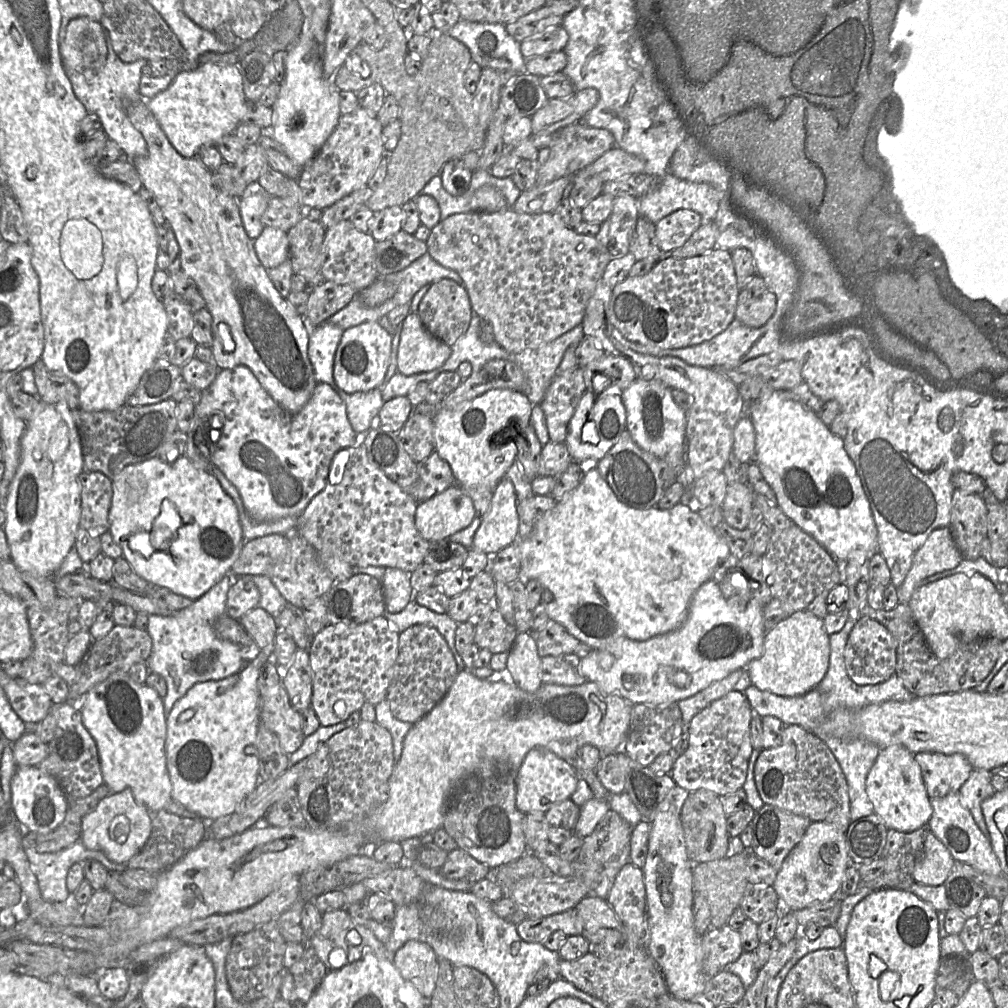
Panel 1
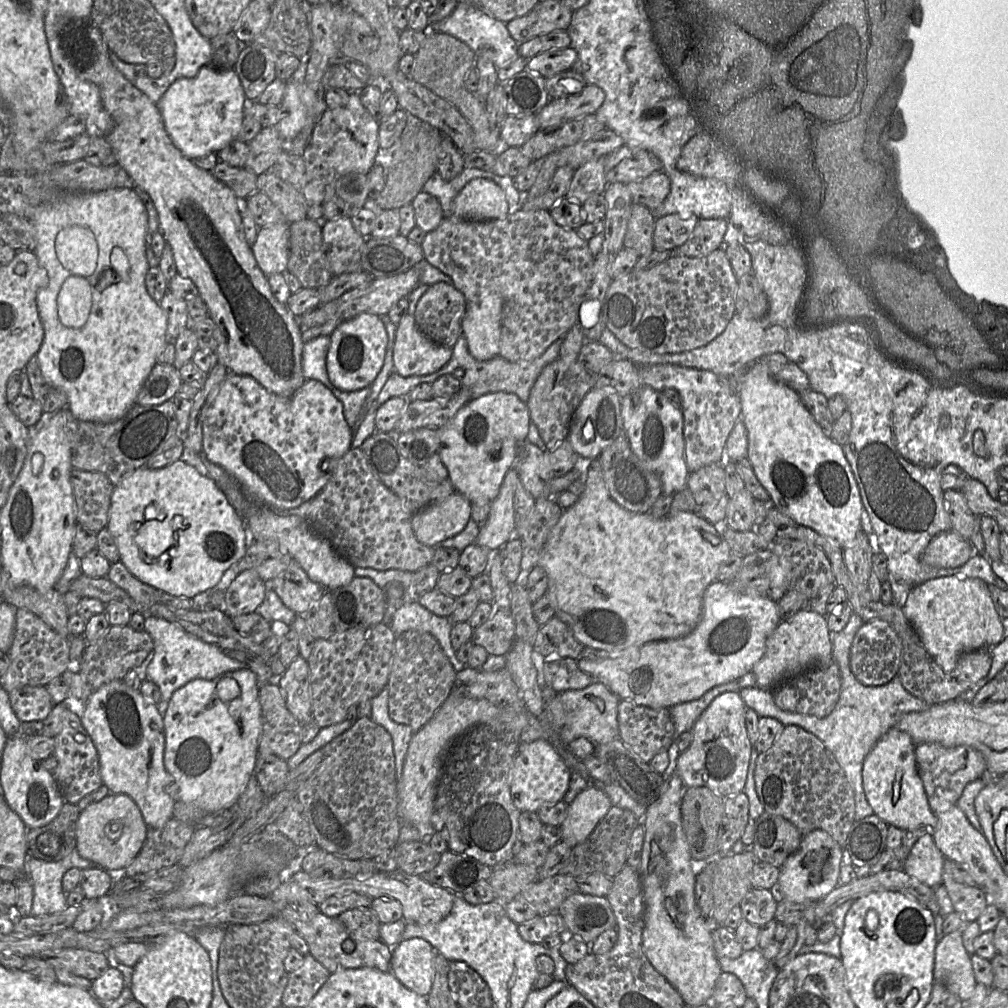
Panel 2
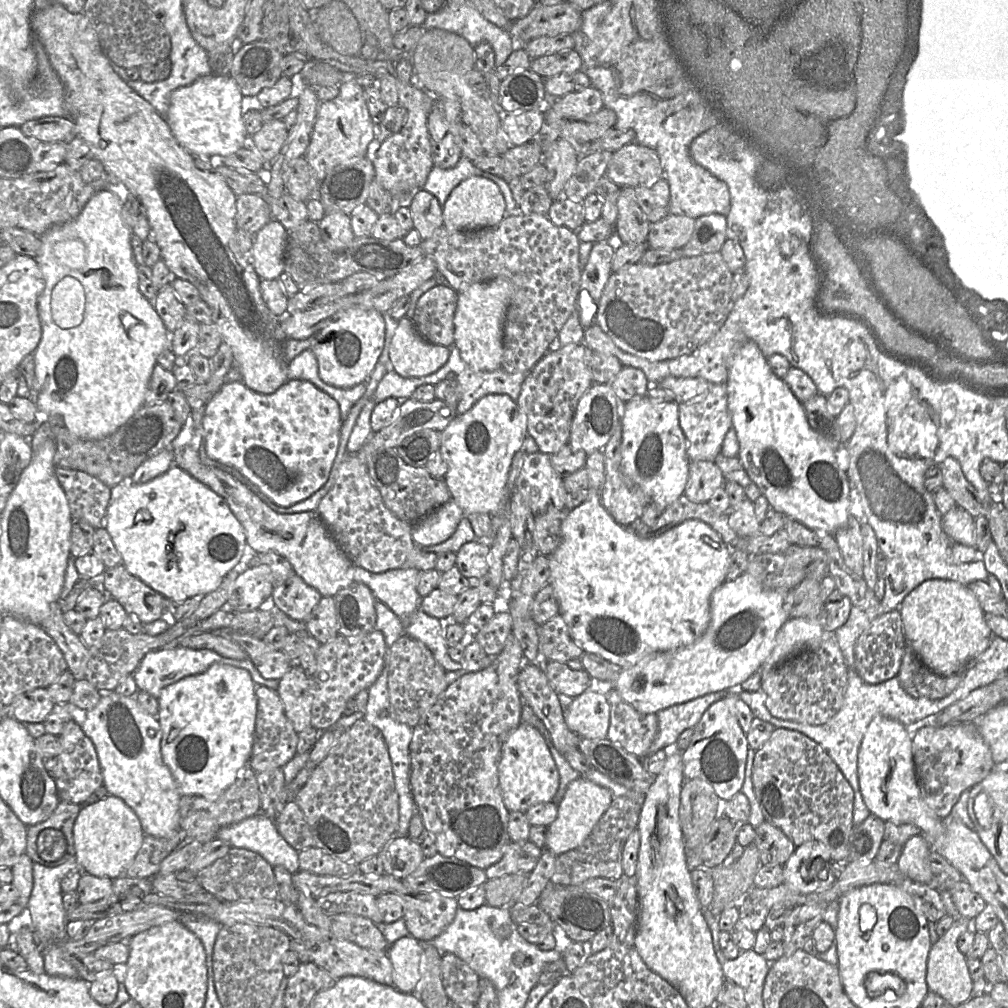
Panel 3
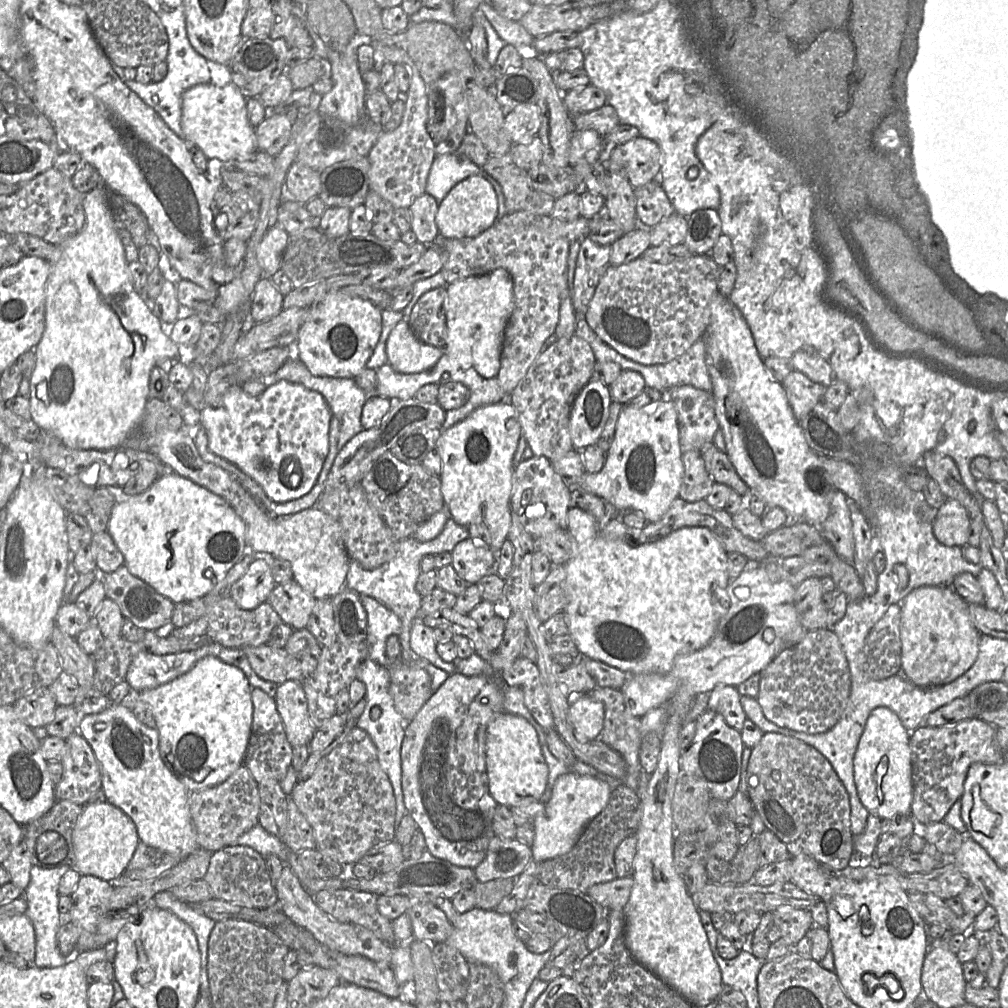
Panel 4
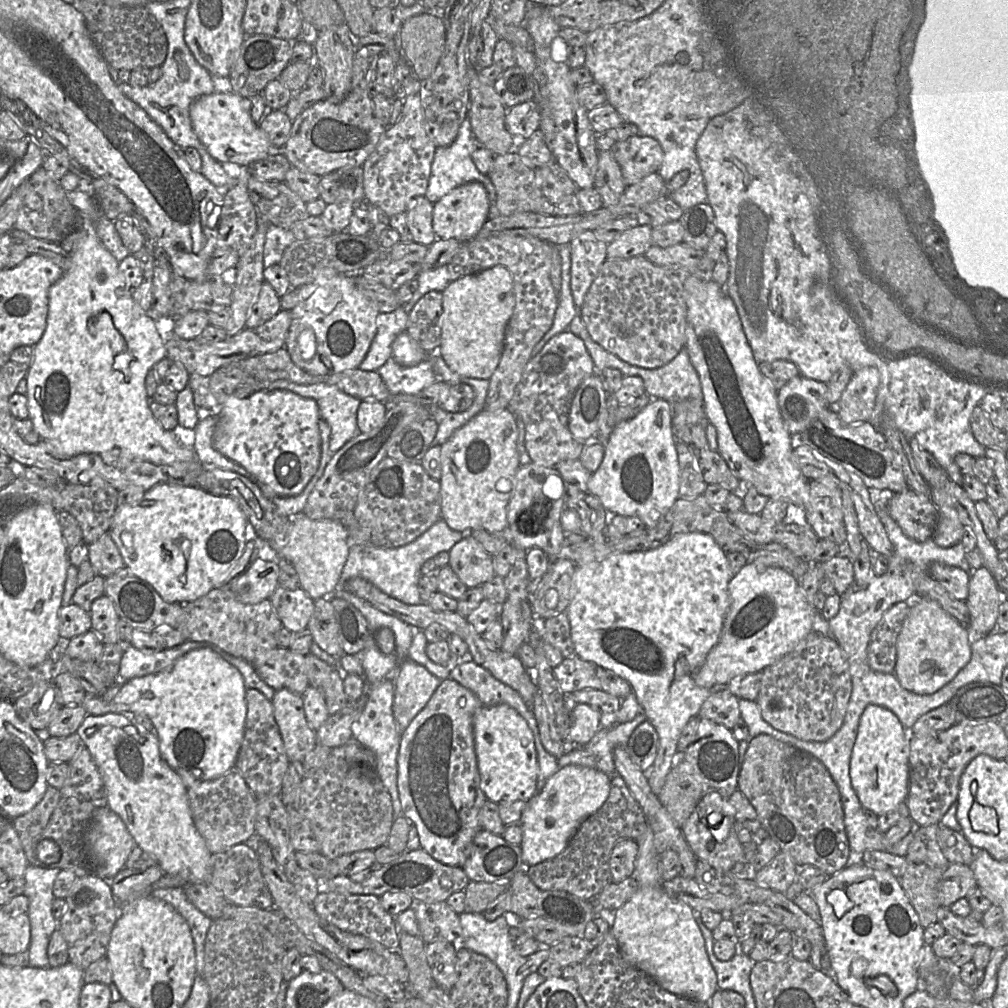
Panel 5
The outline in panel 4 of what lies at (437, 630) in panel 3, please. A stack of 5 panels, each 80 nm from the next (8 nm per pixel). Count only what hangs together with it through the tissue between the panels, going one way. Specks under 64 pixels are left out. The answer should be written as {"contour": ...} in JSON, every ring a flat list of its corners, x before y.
{"contour":[[416,617,413,621,410,645,412,651,418,656,436,668,444,670,449,675,456,673,456,667,454,663,445,662,437,653,436,645,437,641,434,635,434,628,426,626,422,617]]}

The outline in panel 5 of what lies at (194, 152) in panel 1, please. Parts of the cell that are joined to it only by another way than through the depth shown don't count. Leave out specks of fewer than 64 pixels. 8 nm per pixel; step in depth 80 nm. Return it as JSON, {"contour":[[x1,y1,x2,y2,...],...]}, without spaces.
{"contour":[[214,92,210,95,203,95,201,97,199,97,198,99,196,99,191,104,190,109,189,109,189,114,190,114,191,123,192,123,192,127,193,127,195,134,197,135,197,137,199,138,201,143,206,147,209,154,220,163,234,162,240,166,248,167,252,162,267,157,272,151,281,151,281,150,275,149,272,146,266,133,260,128,259,124,257,124,253,121,253,119,250,115,250,112,248,111,248,109,245,108,244,97,242,97,238,94,235,94,234,92,230,92,230,93]]}

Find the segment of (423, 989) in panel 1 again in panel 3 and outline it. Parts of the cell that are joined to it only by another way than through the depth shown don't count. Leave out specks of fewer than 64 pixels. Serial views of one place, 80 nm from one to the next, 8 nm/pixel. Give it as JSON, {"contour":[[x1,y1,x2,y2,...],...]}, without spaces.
{"contour":[[413,936,398,939,388,949,393,966,393,986,403,992,415,991,420,980,419,965,422,955,422,943]]}

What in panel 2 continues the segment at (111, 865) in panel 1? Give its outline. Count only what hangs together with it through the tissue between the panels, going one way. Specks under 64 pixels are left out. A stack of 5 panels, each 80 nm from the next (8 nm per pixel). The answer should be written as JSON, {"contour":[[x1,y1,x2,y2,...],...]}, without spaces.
{"contour":[[76,848,66,857,55,862,45,862,27,856,24,873,33,885,33,903,31,916,53,914,66,910,67,894,62,888,62,879,71,868,81,870,97,867,96,864,80,856]]}

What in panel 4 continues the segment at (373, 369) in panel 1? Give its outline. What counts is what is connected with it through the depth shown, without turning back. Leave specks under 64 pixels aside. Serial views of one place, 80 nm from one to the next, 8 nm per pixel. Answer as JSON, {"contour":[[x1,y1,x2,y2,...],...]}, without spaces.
{"contour":[[330,292,308,309,308,319,296,340,298,359,317,377,354,378,365,368,379,341,382,315,374,304,359,297]]}

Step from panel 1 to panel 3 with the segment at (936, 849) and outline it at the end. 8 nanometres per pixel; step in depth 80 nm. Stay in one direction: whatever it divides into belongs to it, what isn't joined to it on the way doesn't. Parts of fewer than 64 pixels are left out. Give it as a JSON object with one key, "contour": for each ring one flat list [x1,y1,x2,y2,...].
{"contour":[[922,833,911,837,903,846,897,862,901,872,918,883,930,883,935,875,929,867,929,855,932,851]]}

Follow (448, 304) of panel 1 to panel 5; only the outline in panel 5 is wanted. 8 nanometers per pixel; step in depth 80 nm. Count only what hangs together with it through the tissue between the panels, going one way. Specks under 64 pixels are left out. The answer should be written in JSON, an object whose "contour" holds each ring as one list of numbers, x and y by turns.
{"contour":[[430,291,409,312,407,332,429,353,441,344,442,299,442,292]]}

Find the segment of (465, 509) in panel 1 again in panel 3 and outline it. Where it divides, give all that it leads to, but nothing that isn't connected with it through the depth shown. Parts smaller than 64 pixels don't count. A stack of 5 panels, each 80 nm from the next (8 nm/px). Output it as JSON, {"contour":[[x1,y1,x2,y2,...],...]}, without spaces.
{"contour":[[450,500,413,524,412,539,419,546,440,544,454,534,463,517,462,509]]}

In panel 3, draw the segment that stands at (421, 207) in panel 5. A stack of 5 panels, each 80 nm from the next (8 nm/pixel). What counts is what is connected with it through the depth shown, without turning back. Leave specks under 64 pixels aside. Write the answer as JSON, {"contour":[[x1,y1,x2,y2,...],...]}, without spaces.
{"contour":[[420,189,414,192,408,201,413,228,416,229,422,241,429,239,434,231,443,226,442,206,431,193]]}

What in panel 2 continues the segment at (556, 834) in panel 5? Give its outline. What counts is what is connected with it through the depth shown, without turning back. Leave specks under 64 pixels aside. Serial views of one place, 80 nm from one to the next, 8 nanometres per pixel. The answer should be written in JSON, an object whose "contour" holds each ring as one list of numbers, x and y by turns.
{"contour":[[591,783,568,804,567,816,560,825,561,841,572,848,582,843,611,807,609,797]]}

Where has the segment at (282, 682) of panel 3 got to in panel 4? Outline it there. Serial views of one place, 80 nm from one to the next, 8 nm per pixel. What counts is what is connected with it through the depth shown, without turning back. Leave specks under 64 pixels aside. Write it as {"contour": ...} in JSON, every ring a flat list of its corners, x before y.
{"contour":[[294,680,279,684,274,699,292,747,309,745,316,729,309,718,303,685]]}

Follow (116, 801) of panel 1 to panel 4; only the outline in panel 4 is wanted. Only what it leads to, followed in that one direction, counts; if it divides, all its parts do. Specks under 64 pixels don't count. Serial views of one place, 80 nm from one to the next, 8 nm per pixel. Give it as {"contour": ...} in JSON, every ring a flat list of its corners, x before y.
{"contour":[[107,801,86,804,73,830,73,869,81,875,94,875,111,881,127,869,139,841,134,822,120,808]]}

